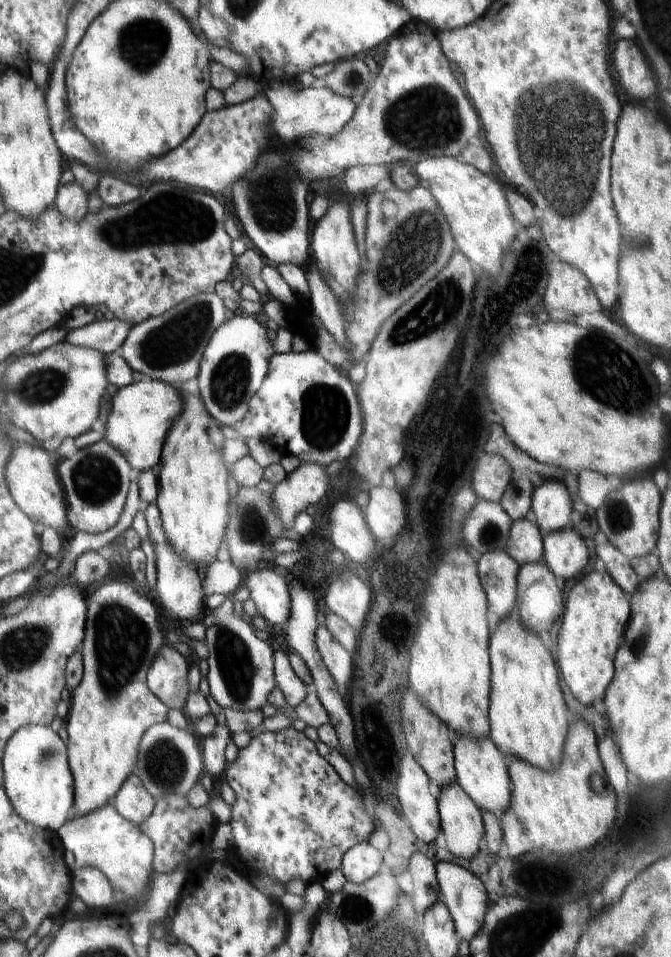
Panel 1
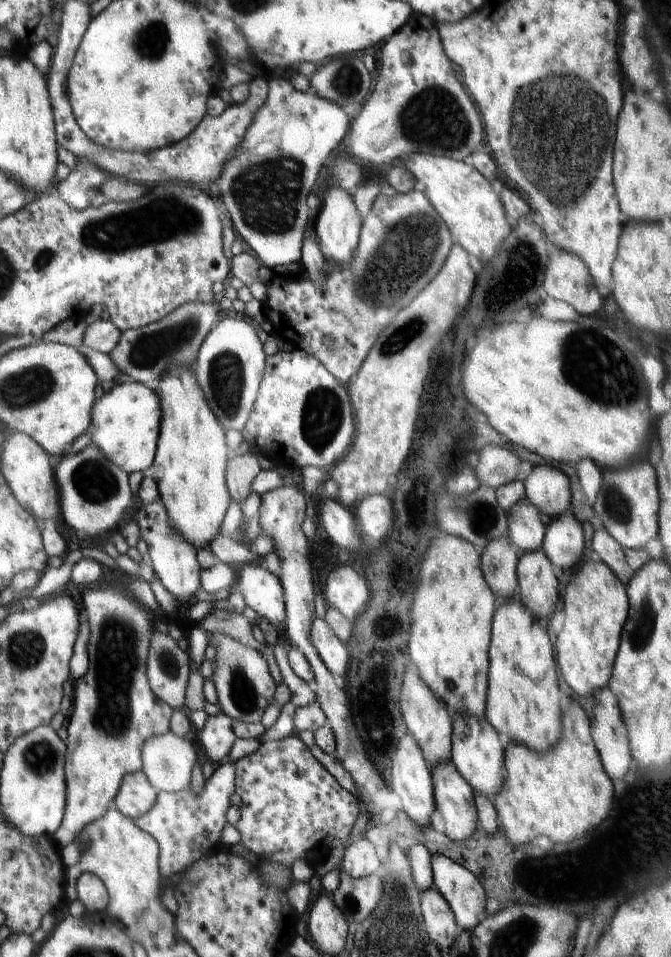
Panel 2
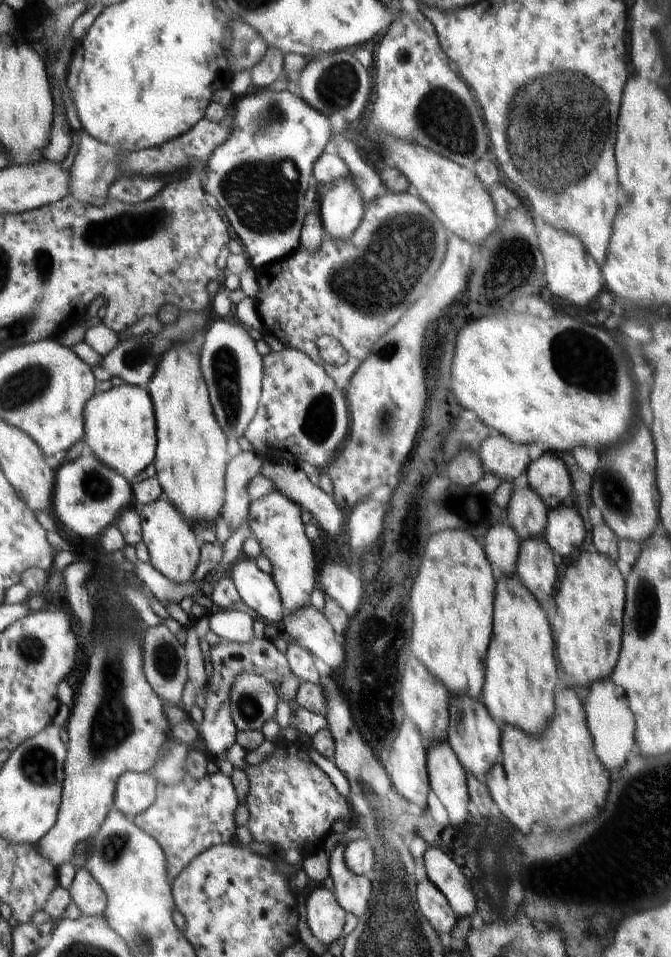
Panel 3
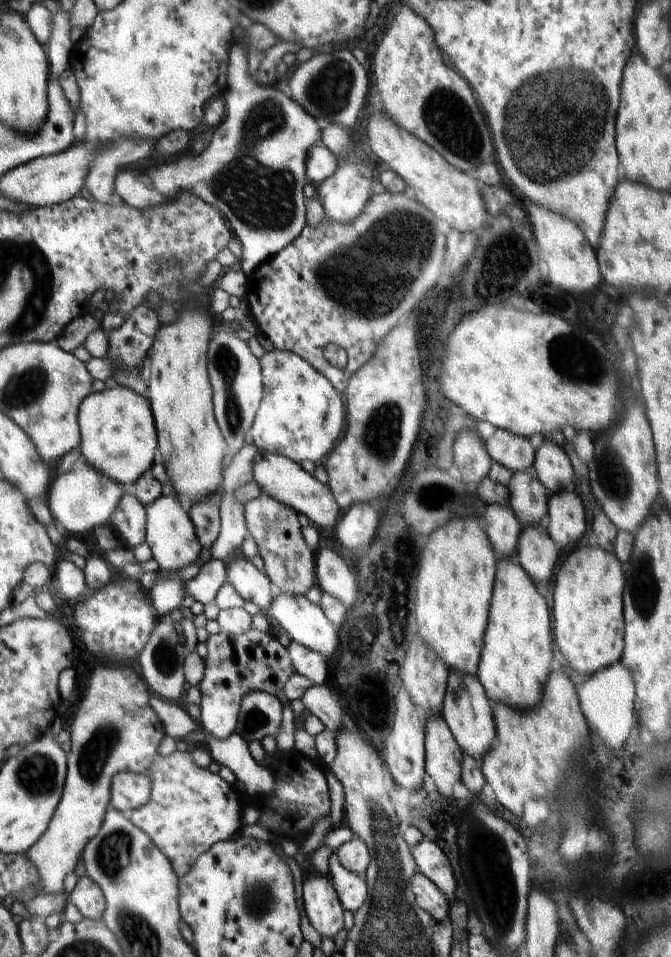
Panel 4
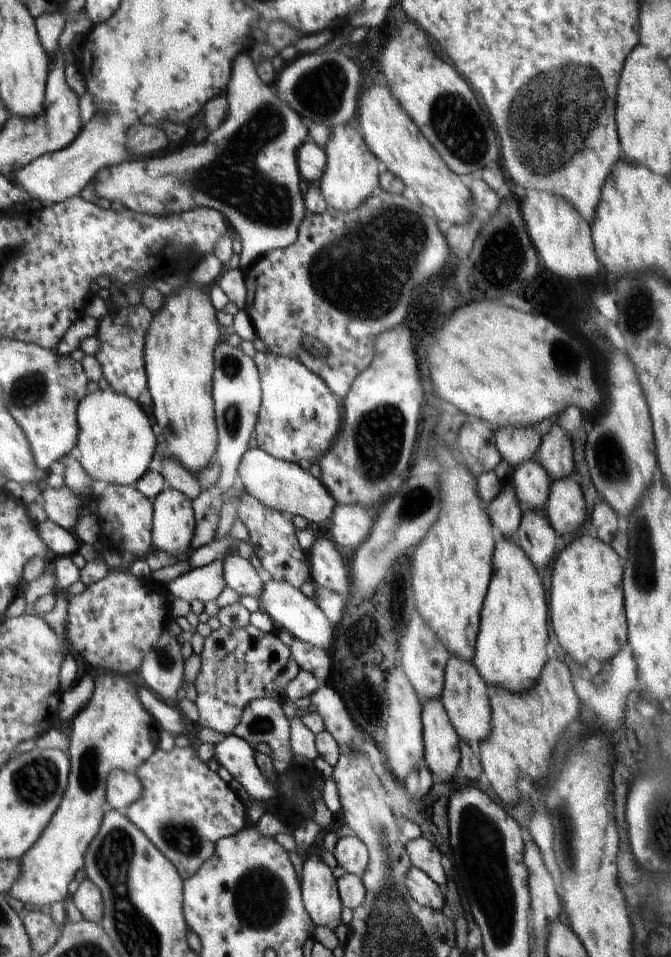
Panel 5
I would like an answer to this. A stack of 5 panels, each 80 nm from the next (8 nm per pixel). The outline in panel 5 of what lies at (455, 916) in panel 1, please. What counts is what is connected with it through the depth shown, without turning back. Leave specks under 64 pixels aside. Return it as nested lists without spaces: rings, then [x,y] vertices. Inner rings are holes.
[[[423,837],[409,840],[406,843],[406,854],[410,859],[411,866],[425,872],[439,886],[444,886],[447,876],[445,866],[441,863],[441,852],[428,838]]]

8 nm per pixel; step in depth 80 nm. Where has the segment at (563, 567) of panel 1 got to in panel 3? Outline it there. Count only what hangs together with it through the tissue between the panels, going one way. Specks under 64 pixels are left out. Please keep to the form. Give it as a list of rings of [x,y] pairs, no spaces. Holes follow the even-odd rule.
[[[570,500],[548,510],[546,528],[542,535],[557,560],[562,560],[562,556],[570,556],[574,548],[582,544],[584,533],[582,517]]]

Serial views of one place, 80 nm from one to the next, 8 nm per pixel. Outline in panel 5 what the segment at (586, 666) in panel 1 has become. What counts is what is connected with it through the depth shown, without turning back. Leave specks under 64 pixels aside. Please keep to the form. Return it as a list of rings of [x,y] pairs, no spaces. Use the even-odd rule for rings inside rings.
[[[592,534],[574,536],[569,546],[564,547],[554,564],[552,588],[548,596],[549,620],[566,655],[570,654],[578,664],[592,664],[598,668],[607,665],[627,642],[627,618],[624,606],[623,566],[610,544]]]

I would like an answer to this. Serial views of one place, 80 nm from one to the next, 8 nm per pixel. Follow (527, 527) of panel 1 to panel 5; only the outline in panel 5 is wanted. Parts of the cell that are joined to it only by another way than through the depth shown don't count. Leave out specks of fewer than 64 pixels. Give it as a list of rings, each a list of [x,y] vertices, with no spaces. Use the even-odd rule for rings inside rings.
[[[537,455],[514,467],[512,484],[524,510],[544,510],[551,483],[551,476],[541,465]]]

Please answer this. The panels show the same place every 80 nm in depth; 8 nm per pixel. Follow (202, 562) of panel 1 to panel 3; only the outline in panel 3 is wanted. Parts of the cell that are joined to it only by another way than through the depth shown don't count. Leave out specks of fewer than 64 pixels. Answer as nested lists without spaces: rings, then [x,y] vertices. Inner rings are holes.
[[[176,343],[167,354],[162,356],[158,368],[146,389],[155,405],[157,446],[155,450],[156,480],[160,483],[167,498],[188,522],[195,526],[196,521],[214,520],[224,508],[224,468],[226,462],[226,436],[218,424],[209,399],[209,392],[204,382],[200,354],[190,343]]]

